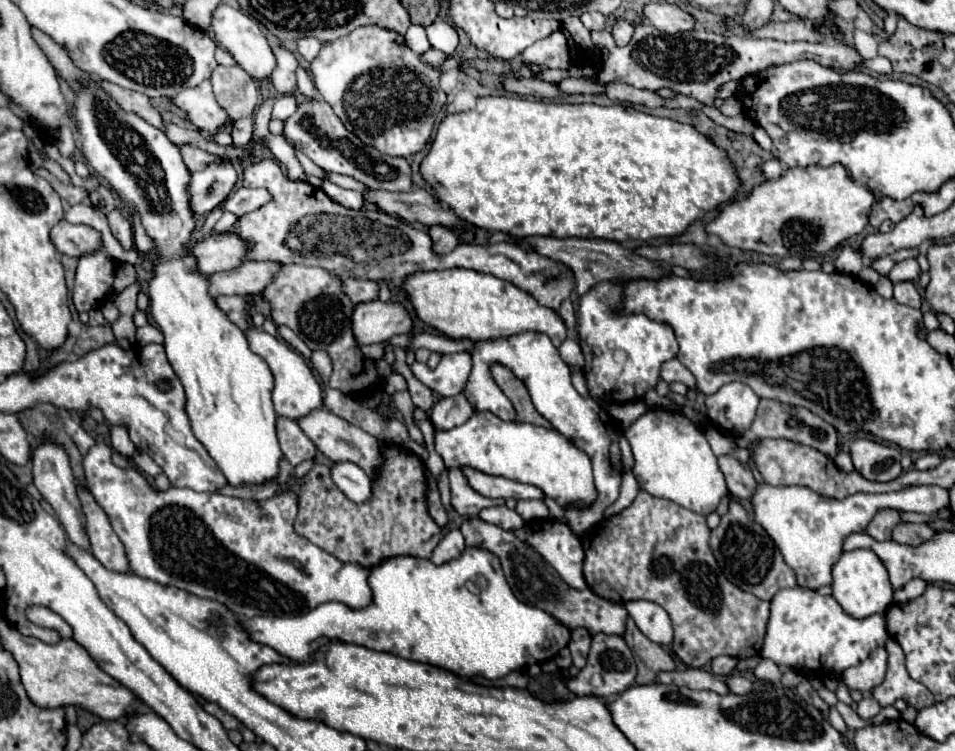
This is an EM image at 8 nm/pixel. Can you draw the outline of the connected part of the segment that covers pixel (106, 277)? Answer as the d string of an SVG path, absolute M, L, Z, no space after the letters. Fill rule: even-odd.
M104 250L80 256L76 268L76 284L72 290L72 300L78 312L102 308L110 296L116 268L118 262L114 262Z

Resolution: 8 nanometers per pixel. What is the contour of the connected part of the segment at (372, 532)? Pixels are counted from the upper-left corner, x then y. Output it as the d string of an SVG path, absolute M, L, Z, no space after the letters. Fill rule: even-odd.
M386 444L384 464L374 480L372 498L364 504L348 500L338 486L332 484L330 470L316 464L310 474L304 476L300 488L300 510L294 530L342 562L354 562L364 568L374 568L386 558L400 554L430 558L432 550L442 540L442 530L426 508L424 464L416 454L396 444Z

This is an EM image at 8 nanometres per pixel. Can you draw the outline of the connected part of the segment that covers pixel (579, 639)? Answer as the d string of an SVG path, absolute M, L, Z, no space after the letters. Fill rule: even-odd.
M584 628L572 630L572 638L570 638L570 652L572 652L572 660L576 668L584 668L586 658L588 658L588 650L590 650L590 634Z

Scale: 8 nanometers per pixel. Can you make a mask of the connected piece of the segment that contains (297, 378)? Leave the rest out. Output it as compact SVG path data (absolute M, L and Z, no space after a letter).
M250 328L246 338L248 338L248 344L250 344L252 352L262 356L266 360L266 364L270 366L272 374L274 374L276 386L274 386L274 392L272 392L272 400L274 400L274 408L276 408L278 416L286 416L286 418L298 420L298 418L310 414L312 410L324 408L322 386L314 378L308 362L298 352L294 352L290 346L286 346L278 338L270 336L270 334L266 334L264 330L258 330L258 328Z

